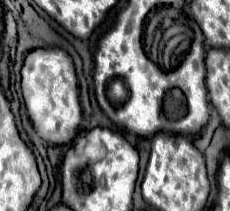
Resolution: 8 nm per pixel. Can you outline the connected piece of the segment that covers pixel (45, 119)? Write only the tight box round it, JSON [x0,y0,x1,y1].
[21,47,81,143]

